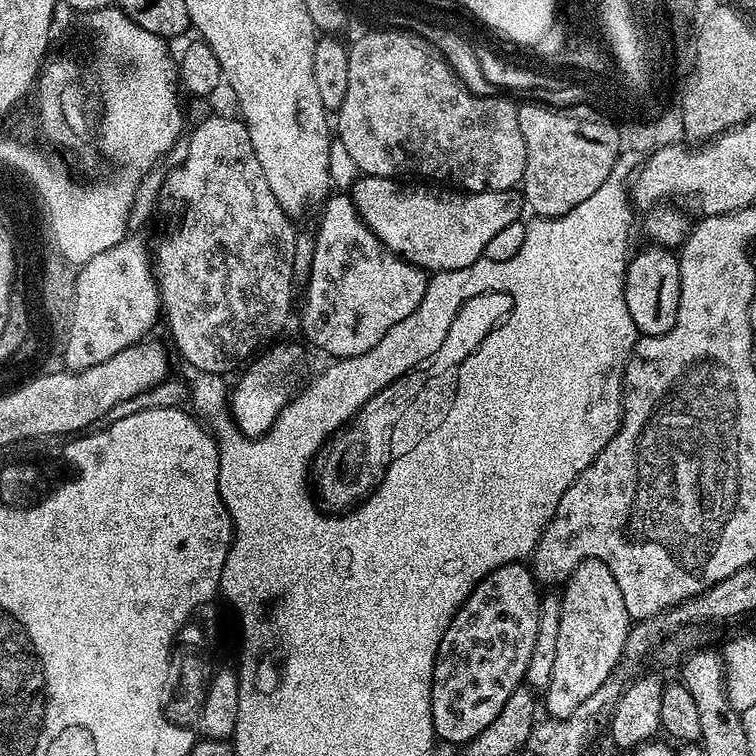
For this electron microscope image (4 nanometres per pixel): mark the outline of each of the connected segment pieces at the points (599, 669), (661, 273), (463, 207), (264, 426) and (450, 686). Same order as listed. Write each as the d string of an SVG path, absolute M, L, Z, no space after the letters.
M601 560L581 562L564 581L560 601L560 621L555 624L558 650L554 654L554 674L542 692L543 707L544 704L548 707L547 715L557 720L574 714L574 710L602 686L622 654L630 627L622 590L618 590L610 566Z
M647 246L628 261L624 275L626 310L634 318L637 333L646 336L664 336L678 318L678 298L680 297L680 261L675 251L659 246Z
M361 175L350 189L350 195L354 206L358 210L358 214L366 222L366 226L370 226L370 230L379 240L381 240L387 248L396 256L401 256L404 260L410 261L414 266L423 268L429 273L445 272L446 270L462 270L462 266L470 266L476 260L481 259L484 255L484 247L486 242L490 242L490 238L494 234L498 234L506 226L517 223L521 219L520 208L522 209L522 196L519 191L511 192L466 192L463 190L453 190L448 186L433 186L428 182L401 182L399 179L391 176L365 176Z
M277 343L275 346L269 347L263 354L257 355L239 373L240 381L231 389L230 416L236 427L246 436L259 438L267 434L272 428L272 423L276 421L278 414L293 395L292 375L296 372L300 352L292 344L279 344Z
M517 562L498 566L498 570L486 574L456 611L450 626L446 626L446 634L442 634L432 675L432 725L441 741L467 746L482 730L486 730L486 726L490 726L490 722L494 722L494 718L498 718L498 710L506 706L510 694L524 684L530 650L534 650L538 630L542 627L538 622L540 597L531 567Z

